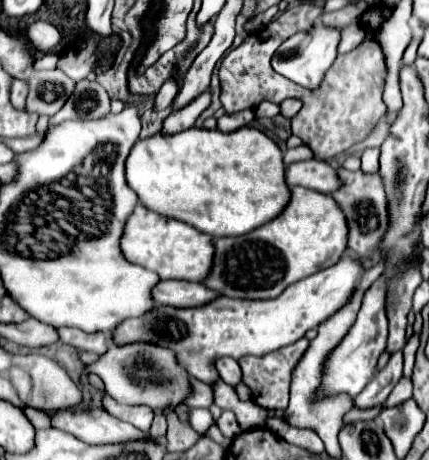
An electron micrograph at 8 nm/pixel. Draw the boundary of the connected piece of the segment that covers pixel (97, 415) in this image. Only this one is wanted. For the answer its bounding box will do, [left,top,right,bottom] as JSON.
[51,408,153,444]

